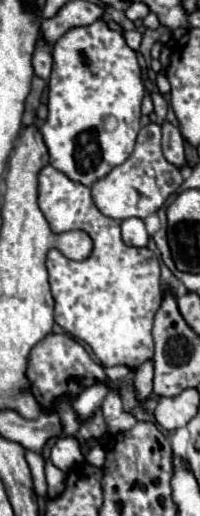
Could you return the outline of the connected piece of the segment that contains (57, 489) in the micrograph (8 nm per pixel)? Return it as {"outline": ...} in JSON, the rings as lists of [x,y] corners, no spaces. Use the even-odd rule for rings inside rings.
{"outline":[[[51,461],[45,462],[45,474],[49,498],[55,498],[65,488],[66,474],[55,467]]]}

